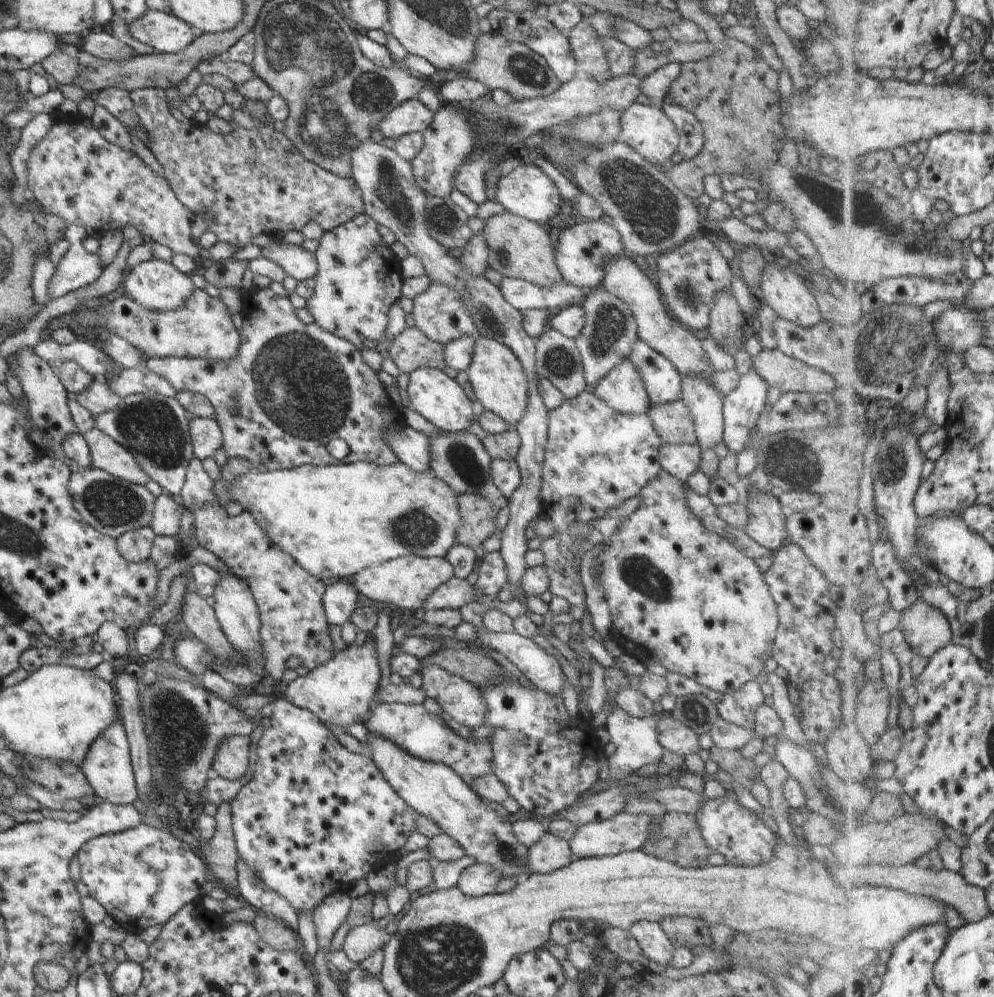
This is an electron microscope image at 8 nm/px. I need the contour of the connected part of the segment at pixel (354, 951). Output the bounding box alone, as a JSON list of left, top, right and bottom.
[342,920,389,964]

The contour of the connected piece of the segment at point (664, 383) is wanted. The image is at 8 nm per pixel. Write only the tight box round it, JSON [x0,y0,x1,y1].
[626,340,682,405]

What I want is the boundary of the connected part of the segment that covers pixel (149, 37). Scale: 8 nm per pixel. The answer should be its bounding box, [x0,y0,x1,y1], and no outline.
[128,9,200,54]

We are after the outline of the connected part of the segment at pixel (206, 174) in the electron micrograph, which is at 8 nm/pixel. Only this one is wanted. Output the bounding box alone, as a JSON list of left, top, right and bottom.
[129,87,363,248]

